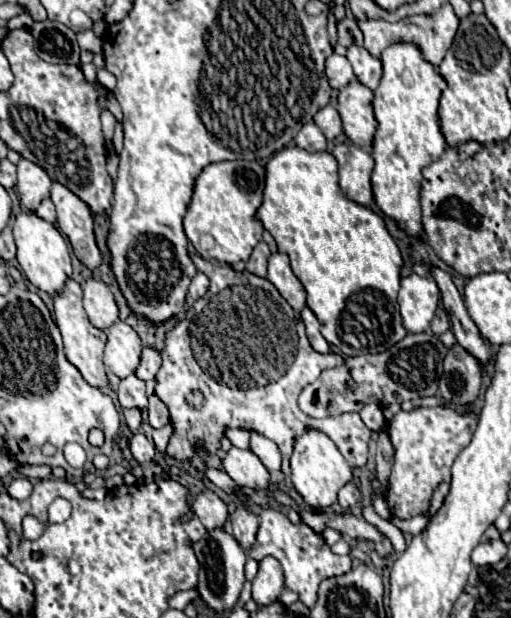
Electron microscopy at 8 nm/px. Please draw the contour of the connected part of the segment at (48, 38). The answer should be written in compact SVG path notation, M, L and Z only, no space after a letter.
M42 20L34 22L30 32L34 36L34 50L42 60L80 66L80 46L76 34L68 26L56 20Z

